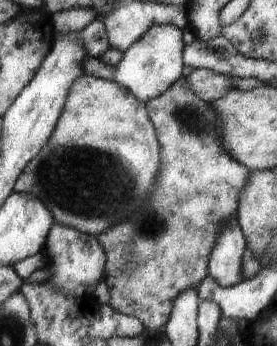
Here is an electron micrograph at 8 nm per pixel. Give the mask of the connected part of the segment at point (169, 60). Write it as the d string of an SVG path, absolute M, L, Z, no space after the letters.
M161 24L147 30L133 46L127 48L121 61L114 66L113 81L127 88L146 105L149 100L172 88L186 73L185 67L181 30L173 24Z

